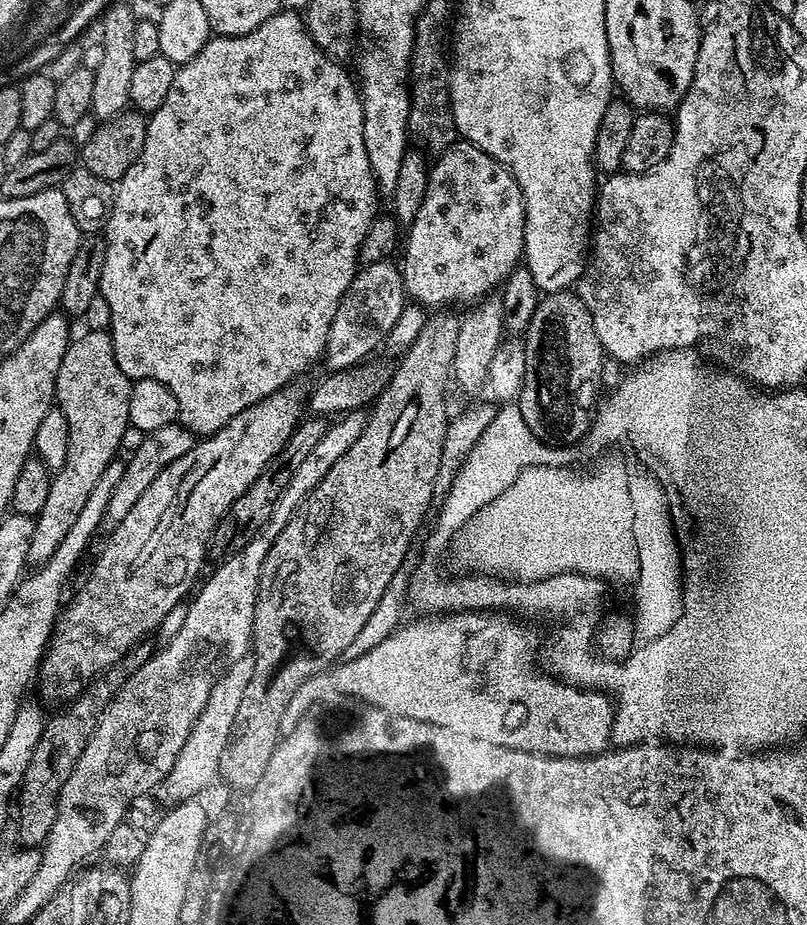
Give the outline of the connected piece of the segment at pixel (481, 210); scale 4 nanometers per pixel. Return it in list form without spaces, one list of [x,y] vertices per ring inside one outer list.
[[[467,142],[452,144],[445,152],[439,153],[431,165],[428,173],[428,185],[426,186],[426,198],[422,198],[422,206],[419,208],[414,222],[407,225],[406,243],[402,248],[402,256],[403,252],[402,271],[404,274],[405,293],[415,303],[425,309],[440,310],[448,306],[444,304],[466,304],[465,306],[472,306],[489,294],[495,293],[503,285],[504,279],[521,263],[524,255],[524,199],[522,198],[522,190],[518,186],[518,182],[509,174],[506,166],[502,166],[494,158],[490,158],[490,154],[486,154],[478,146]]]

